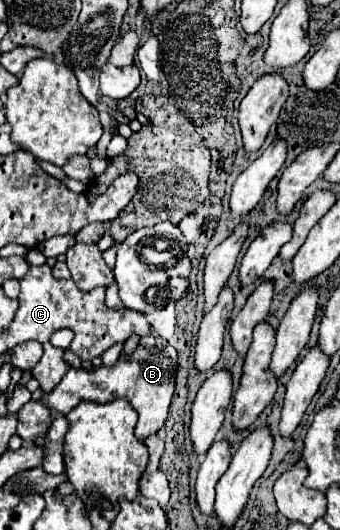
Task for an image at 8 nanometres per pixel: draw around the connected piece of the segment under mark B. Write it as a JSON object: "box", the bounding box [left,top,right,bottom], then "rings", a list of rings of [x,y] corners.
{"box":[41,345,177,441],"rings":[[[139,345],[133,353],[133,359],[127,361],[125,355],[121,353],[119,361],[113,367],[101,365],[101,367],[95,367],[93,371],[71,369],[71,373],[67,373],[51,393],[43,393],[41,403],[53,411],[67,415],[81,399],[107,403],[107,401],[125,397],[139,415],[135,437],[139,441],[145,441],[149,435],[155,435],[167,421],[169,405],[175,391],[175,373],[177,373],[177,351],[173,347],[145,349]]]}

